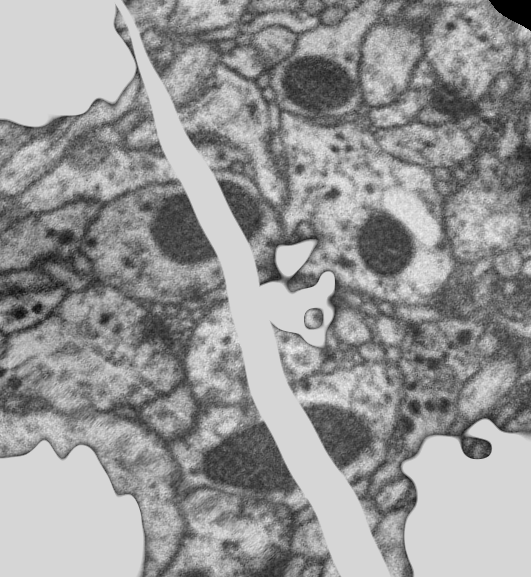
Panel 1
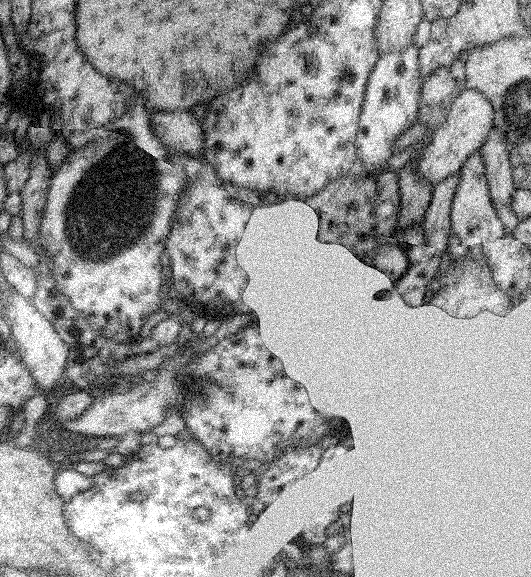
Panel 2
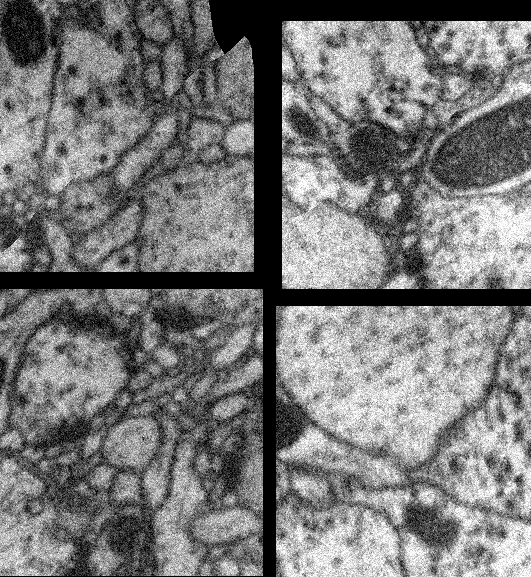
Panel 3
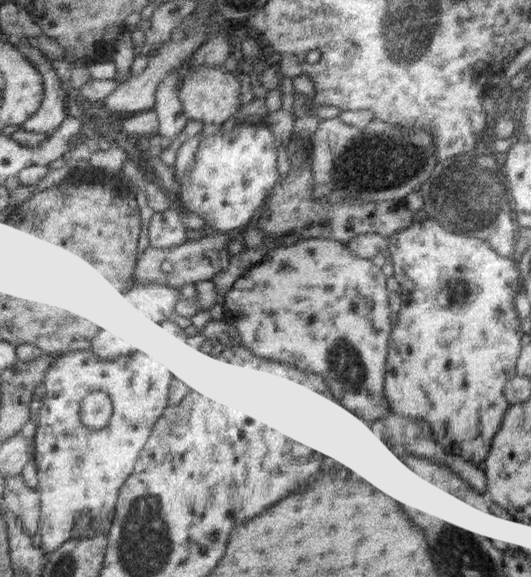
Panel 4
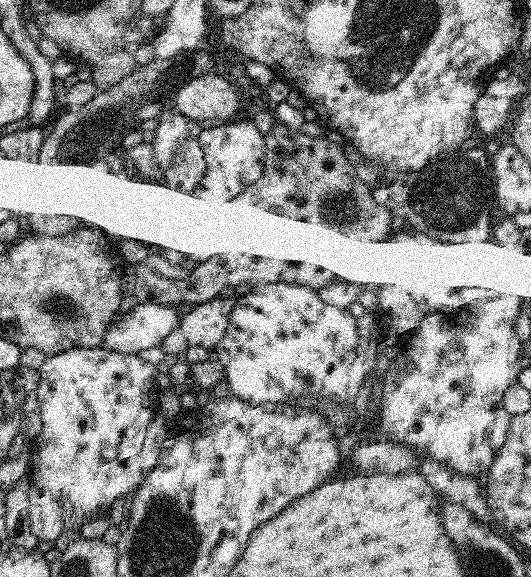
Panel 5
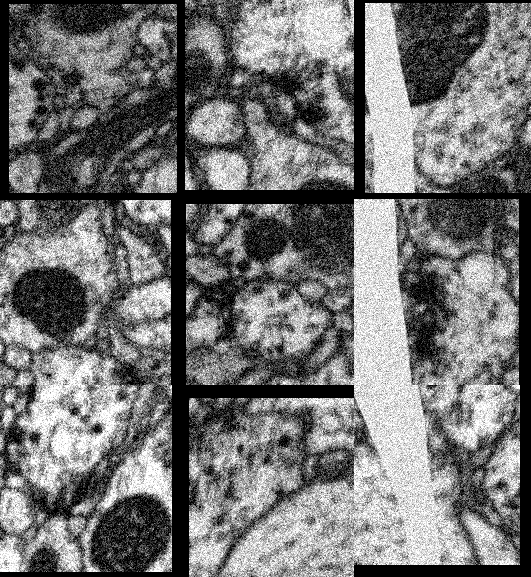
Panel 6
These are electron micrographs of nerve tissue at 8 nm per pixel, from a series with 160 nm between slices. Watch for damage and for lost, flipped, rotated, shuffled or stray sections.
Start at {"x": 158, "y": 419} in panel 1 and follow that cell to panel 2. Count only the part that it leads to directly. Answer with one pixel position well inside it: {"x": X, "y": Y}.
{"x": 181, "y": 130}

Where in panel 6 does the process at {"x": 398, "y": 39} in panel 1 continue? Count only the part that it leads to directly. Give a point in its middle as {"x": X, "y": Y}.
{"x": 217, "y": 122}

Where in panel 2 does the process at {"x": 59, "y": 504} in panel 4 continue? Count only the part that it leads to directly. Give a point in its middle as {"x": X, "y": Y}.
{"x": 389, "y": 108}

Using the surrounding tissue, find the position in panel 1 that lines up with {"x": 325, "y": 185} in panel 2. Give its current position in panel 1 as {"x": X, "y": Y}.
{"x": 128, "y": 291}

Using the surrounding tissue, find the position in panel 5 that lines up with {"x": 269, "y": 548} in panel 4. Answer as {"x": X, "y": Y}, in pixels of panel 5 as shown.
{"x": 285, "y": 546}

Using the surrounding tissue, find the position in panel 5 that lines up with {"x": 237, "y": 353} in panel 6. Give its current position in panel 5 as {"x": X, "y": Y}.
{"x": 235, "y": 364}

